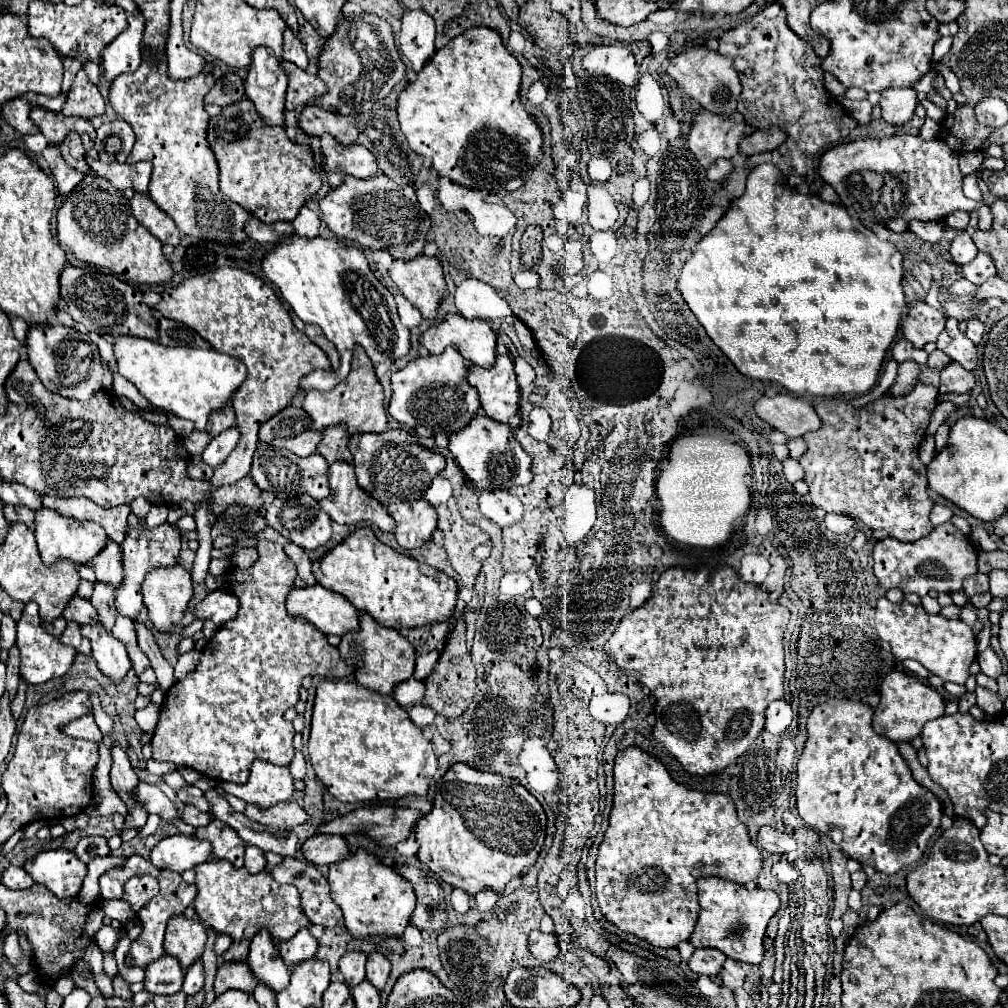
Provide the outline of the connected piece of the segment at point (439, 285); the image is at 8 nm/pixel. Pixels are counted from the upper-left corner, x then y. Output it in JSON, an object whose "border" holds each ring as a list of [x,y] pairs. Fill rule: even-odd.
{"border":[[[421,254],[419,258],[413,258],[409,262],[393,260],[389,276],[403,292],[403,296],[415,308],[419,308],[423,318],[433,320],[437,316],[441,298],[447,292],[443,266],[437,256]]]}

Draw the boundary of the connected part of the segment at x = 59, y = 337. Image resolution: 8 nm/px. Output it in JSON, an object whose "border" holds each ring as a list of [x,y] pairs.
{"border":[[[31,326],[25,338],[25,348],[31,366],[35,368],[41,382],[45,382],[45,388],[61,394],[65,398],[75,400],[89,400],[89,396],[95,390],[101,390],[101,358],[97,344],[89,342],[85,334],[79,334],[75,328],[67,326]]]}

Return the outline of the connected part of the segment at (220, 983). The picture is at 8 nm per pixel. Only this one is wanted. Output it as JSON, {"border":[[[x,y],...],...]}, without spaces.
{"border":[[[223,962],[215,976],[215,992],[223,994],[225,990],[243,990],[253,992],[257,986],[257,978],[253,978],[253,972],[249,972],[247,962]]]}

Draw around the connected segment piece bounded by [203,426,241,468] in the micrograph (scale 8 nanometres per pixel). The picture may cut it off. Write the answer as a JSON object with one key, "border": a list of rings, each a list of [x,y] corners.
{"border":[[[231,426],[229,430],[221,432],[217,438],[211,440],[211,444],[205,448],[203,452],[203,462],[207,462],[209,466],[219,466],[237,446],[237,442],[241,440],[241,432],[237,426]]]}

